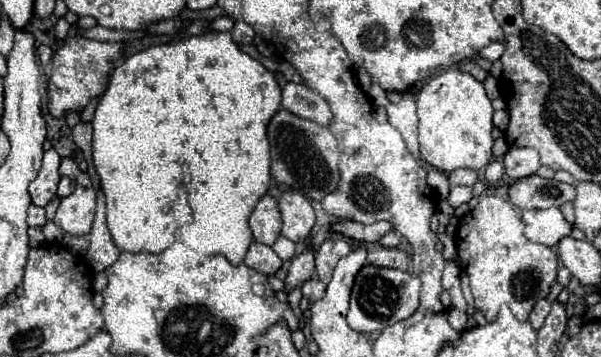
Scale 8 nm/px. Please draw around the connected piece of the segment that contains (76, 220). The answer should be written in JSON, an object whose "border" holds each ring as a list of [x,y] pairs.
{"border":[[[81,169],[69,177],[75,177],[75,191],[69,197],[61,199],[53,223],[59,225],[65,233],[87,235],[91,231],[95,215],[95,189],[89,175]]]}

